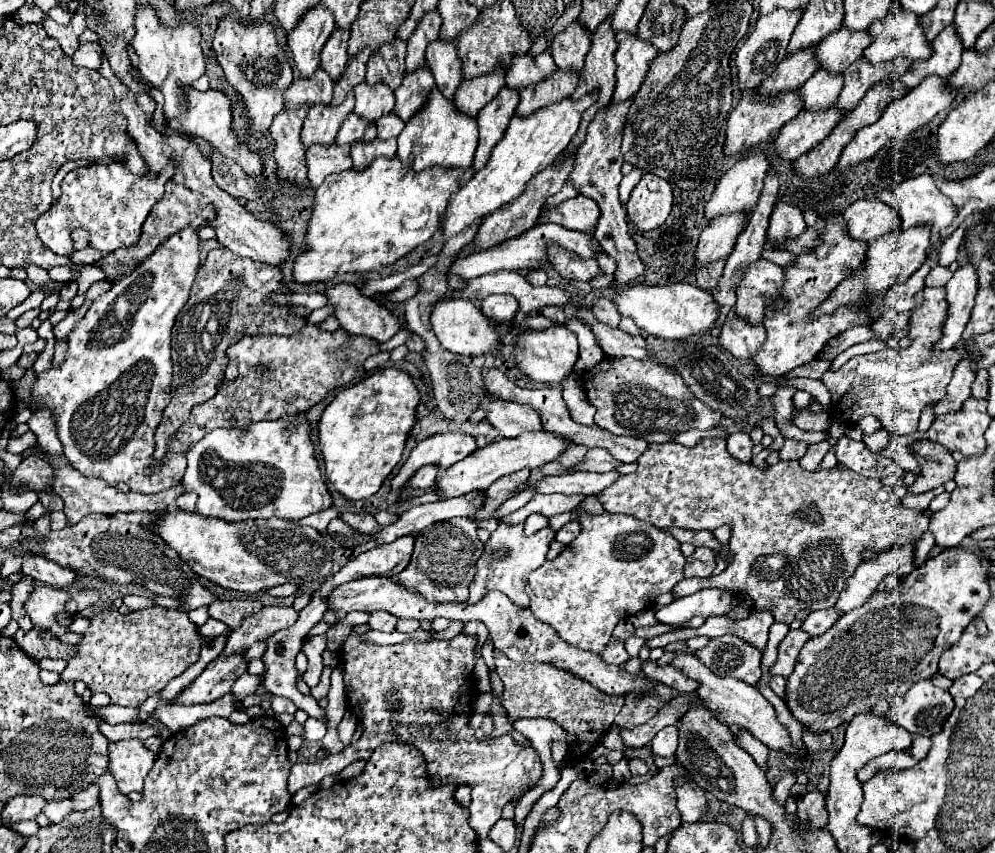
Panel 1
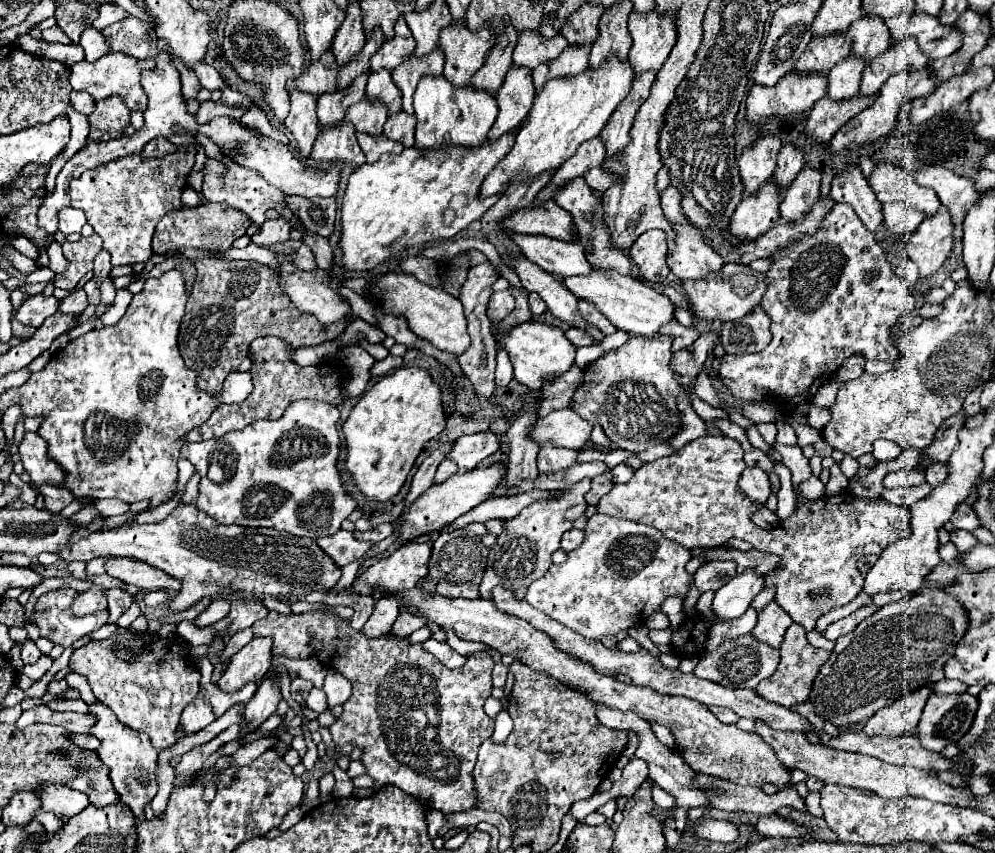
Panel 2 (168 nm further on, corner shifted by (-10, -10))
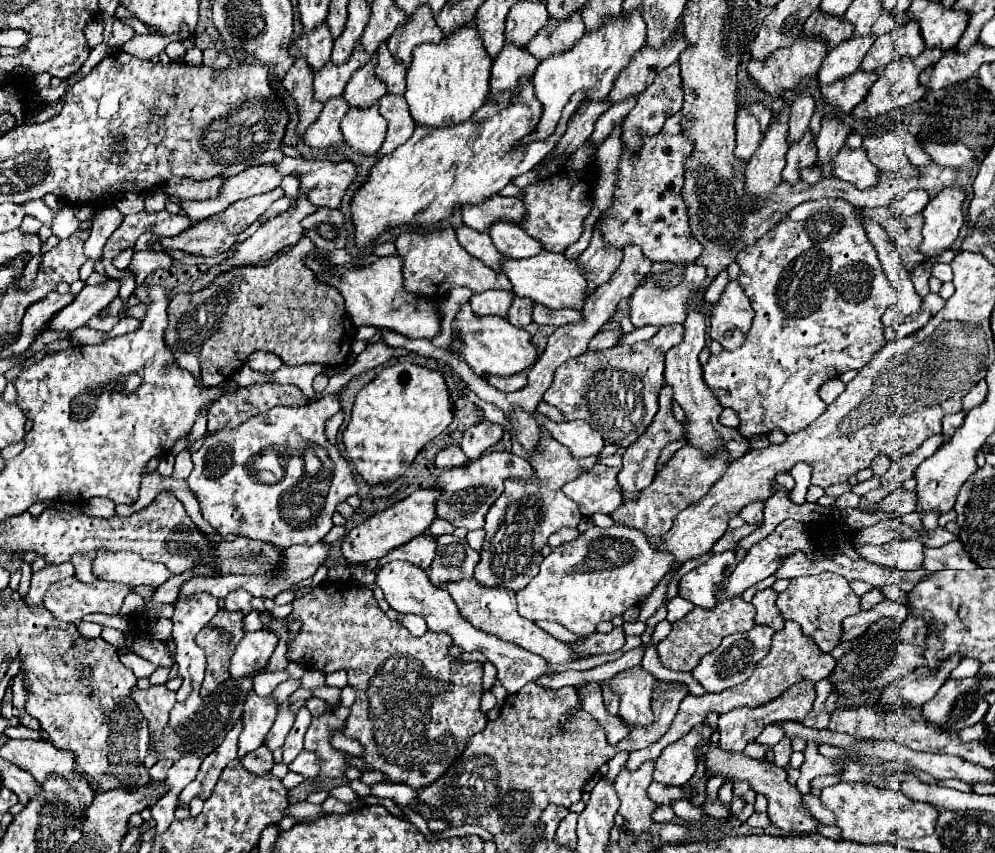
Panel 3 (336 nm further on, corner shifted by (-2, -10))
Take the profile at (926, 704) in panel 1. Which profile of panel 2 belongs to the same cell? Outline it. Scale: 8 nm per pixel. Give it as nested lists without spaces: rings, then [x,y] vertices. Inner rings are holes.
[[[931,693],[917,725],[921,745],[929,751],[941,751],[945,745],[957,743],[971,729],[977,705],[977,697],[971,697],[969,693]]]

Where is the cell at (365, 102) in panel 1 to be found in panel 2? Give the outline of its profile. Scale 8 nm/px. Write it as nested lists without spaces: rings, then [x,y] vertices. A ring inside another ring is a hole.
[[[387,69],[371,73],[367,81],[367,97],[387,103],[389,113],[397,113],[401,109],[401,91],[393,83],[391,73]]]

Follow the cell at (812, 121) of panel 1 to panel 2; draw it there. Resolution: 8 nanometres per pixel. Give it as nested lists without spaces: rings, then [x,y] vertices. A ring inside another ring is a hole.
[[[877,93],[869,97],[857,95],[857,97],[851,97],[849,101],[829,101],[829,97],[823,97],[809,111],[807,133],[811,133],[811,137],[819,143],[827,143],[849,119],[853,119],[863,109],[873,105],[875,99],[877,99]]]

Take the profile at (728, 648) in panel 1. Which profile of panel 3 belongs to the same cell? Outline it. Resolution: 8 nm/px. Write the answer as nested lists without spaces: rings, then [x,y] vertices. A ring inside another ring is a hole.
[[[765,625],[763,627],[753,627],[751,631],[745,631],[745,633],[733,633],[733,635],[727,635],[721,645],[707,653],[705,657],[701,657],[697,669],[691,671],[691,675],[703,685],[705,691],[709,693],[721,693],[733,685],[739,685],[741,681],[747,681],[751,677],[751,673],[755,671],[757,663],[769,653],[771,649],[771,637],[773,637],[773,629],[767,629]]]

